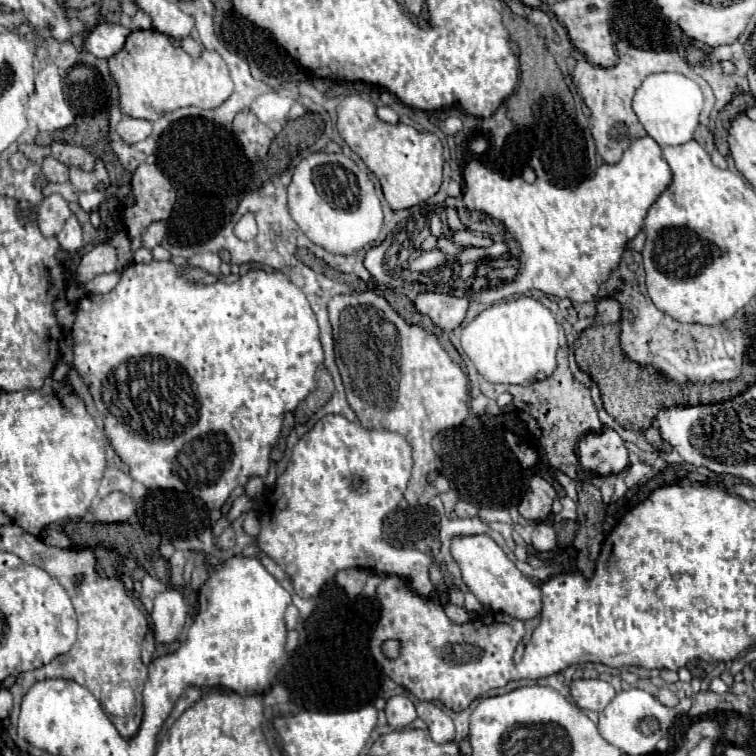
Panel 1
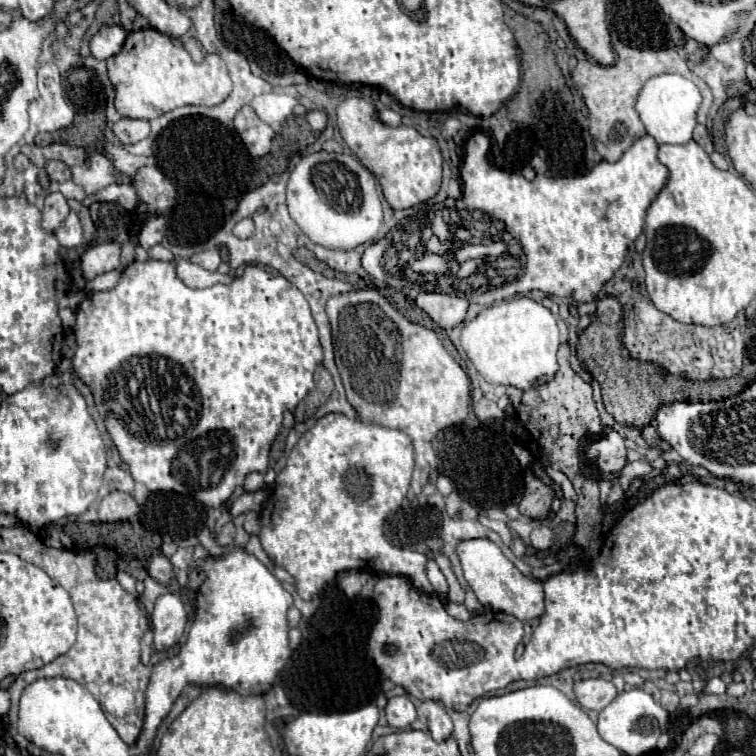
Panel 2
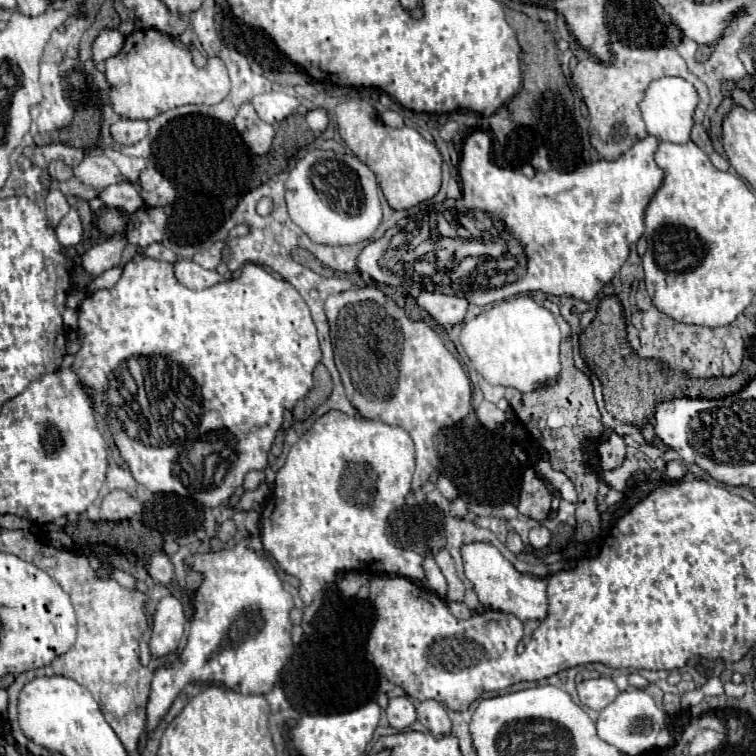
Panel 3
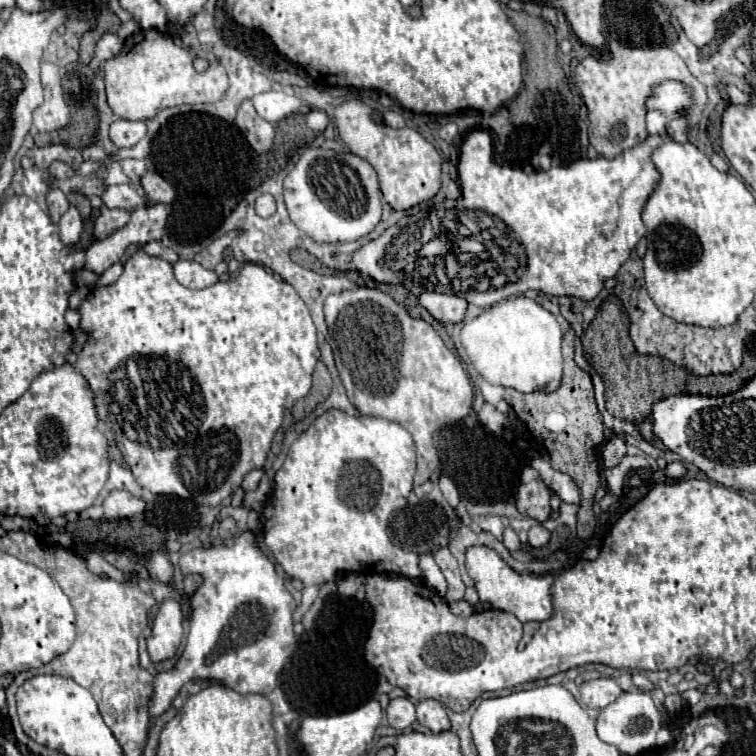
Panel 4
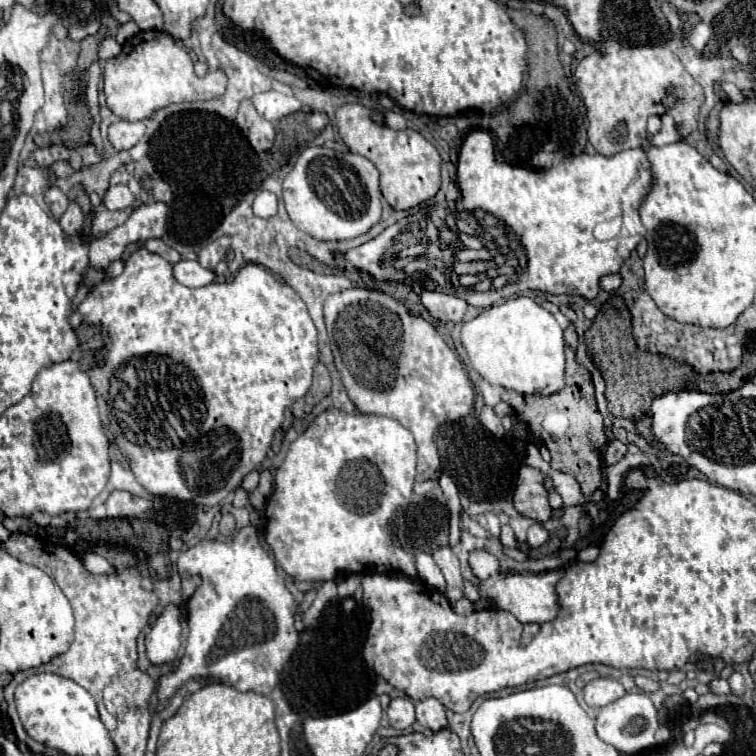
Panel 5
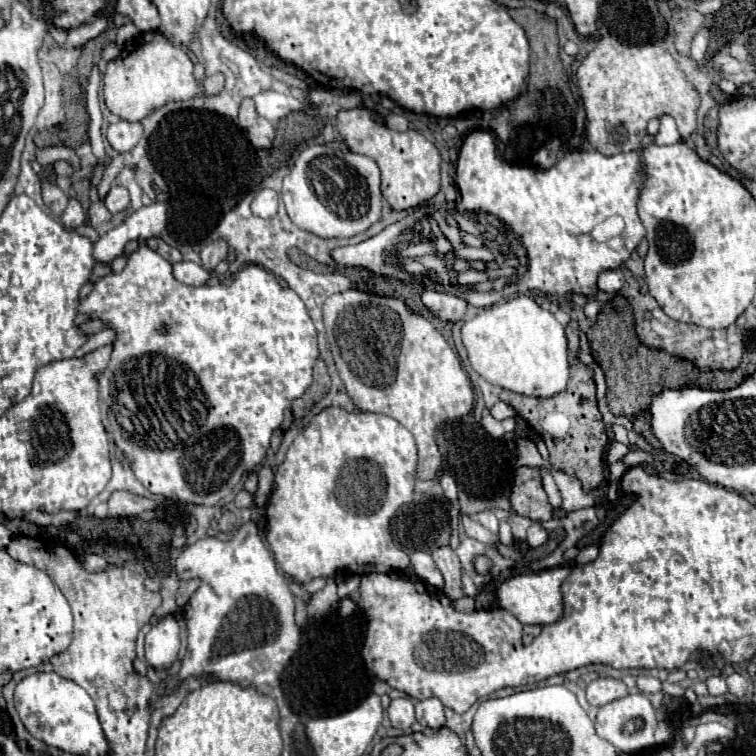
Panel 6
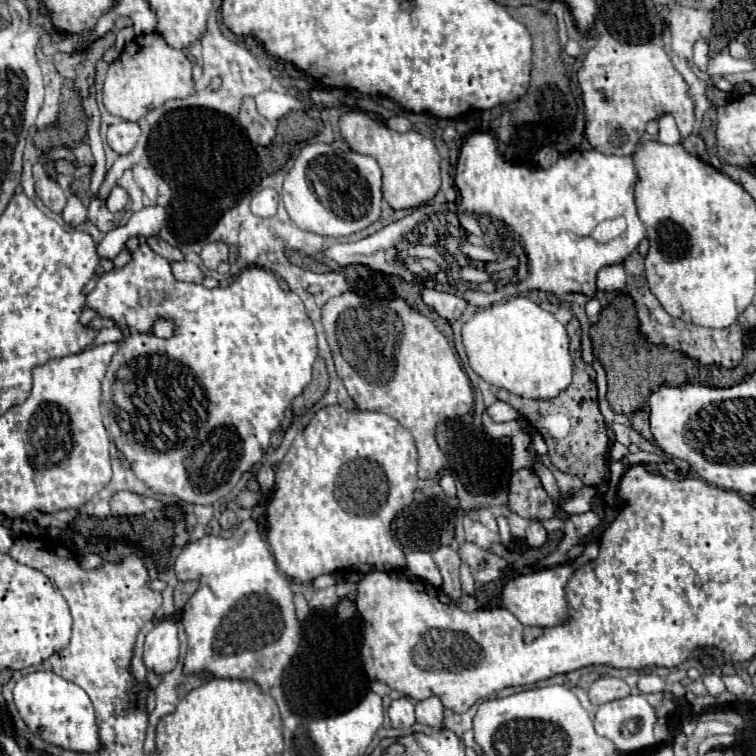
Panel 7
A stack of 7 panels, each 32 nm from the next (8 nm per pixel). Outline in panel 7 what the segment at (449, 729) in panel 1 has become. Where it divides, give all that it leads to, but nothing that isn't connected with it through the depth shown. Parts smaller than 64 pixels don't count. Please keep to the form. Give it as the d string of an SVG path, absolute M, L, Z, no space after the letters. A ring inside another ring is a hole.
M436 696L416 702L416 720L420 724L430 726L430 728L442 726L442 720L444 720L444 706L442 706L442 702Z

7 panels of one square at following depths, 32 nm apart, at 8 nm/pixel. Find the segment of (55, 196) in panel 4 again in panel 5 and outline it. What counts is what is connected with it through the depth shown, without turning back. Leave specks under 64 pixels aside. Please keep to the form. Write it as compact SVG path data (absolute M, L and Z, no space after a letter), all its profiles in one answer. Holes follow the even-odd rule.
M52 186L52 188L48 188L46 190L46 204L50 206L50 212L52 212L52 218L60 218L64 212L66 212L66 208L68 208L68 198L66 198L66 194L60 190L60 188L56 188L56 186Z

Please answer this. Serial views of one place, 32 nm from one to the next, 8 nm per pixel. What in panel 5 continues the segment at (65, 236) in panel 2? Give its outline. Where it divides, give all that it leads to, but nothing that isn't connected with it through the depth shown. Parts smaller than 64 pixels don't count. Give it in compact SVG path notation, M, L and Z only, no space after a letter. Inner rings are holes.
M70 202L68 210L64 212L64 216L60 218L60 226L64 230L66 236L78 236L82 230L82 222L84 222L84 214L80 212L76 202Z

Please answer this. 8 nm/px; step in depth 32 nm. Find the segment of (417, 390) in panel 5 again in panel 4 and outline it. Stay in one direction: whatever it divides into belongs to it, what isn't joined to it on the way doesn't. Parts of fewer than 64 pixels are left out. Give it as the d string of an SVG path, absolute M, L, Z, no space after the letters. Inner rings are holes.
M350 288L340 294L332 294L324 302L324 314L330 330L330 344L334 350L336 368L346 388L348 400L358 408L362 416L374 416L394 420L404 426L416 442L418 468L414 484L422 484L430 478L430 472L438 466L438 456L432 446L432 434L438 426L454 424L468 416L472 410L472 384L462 368L460 360L444 346L442 338L424 320L410 318L408 312L396 304L388 294L378 288Z

